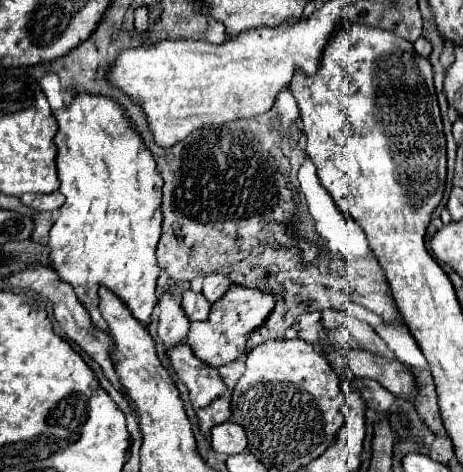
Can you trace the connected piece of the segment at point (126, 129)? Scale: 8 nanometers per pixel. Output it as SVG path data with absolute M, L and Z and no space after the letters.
M76 92L70 100L68 106L62 106L58 110L52 110L52 116L58 122L58 134L54 138L56 146L58 146L58 176L60 176L60 192L66 196L66 202L62 204L62 208L58 210L60 216L54 222L52 230L50 230L50 240L48 240L48 248L50 248L50 260L54 270L58 272L60 280L70 284L78 296L78 300L84 304L84 308L90 312L94 326L100 326L106 330L104 326L104 318L98 312L98 286L106 286L110 292L114 292L118 298L124 300L124 304L130 308L130 312L142 322L150 322L150 316L154 312L154 306L158 304L156 298L156 278L160 274L160 268L156 266L156 244L160 238L160 224L162 224L162 214L160 214L160 202L162 202L162 176L156 168L156 162L152 158L152 152L146 148L146 144L142 142L140 132L136 130L136 126L132 124L132 120L128 118L126 110L110 96L102 96L102 94L88 94L88 92Z

